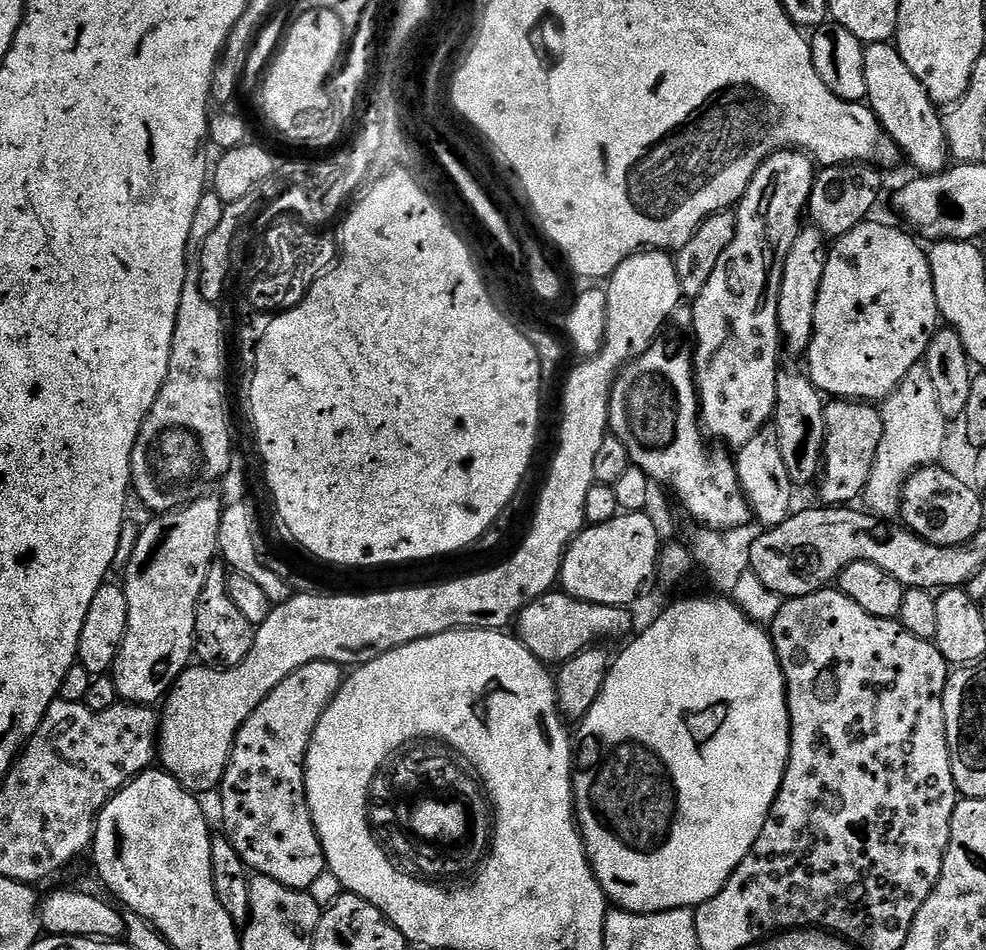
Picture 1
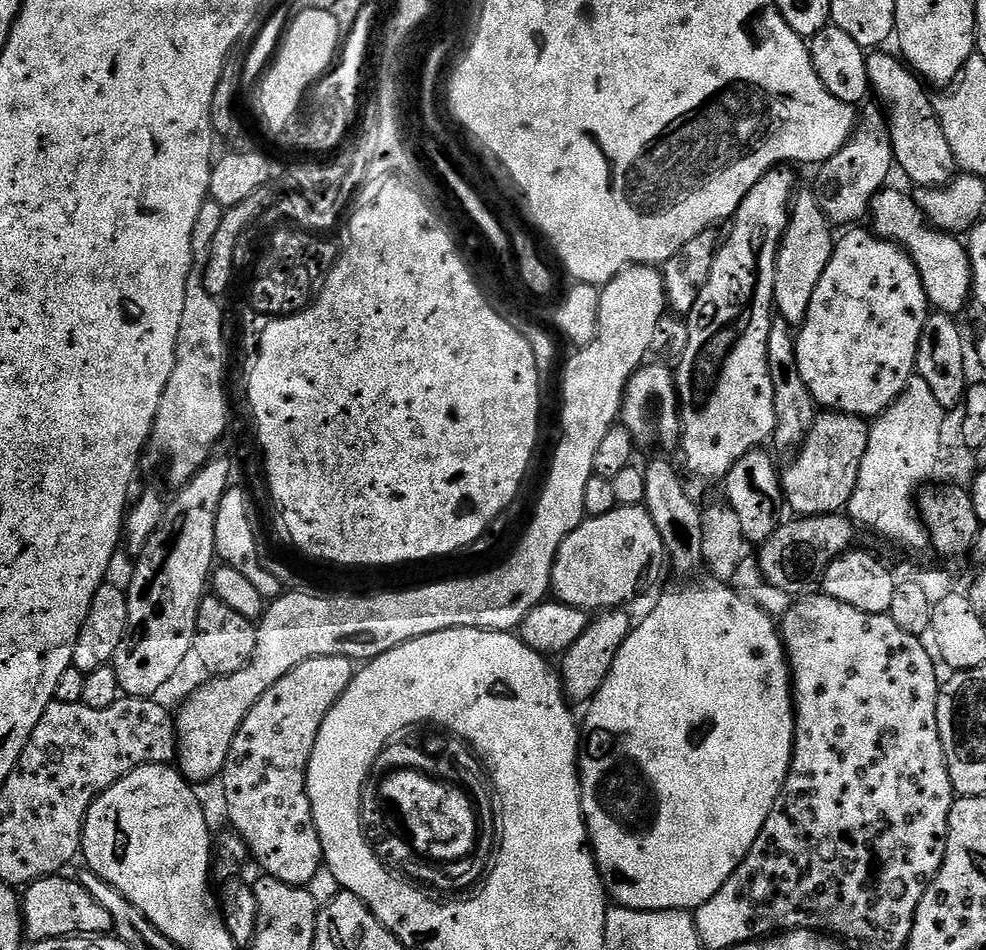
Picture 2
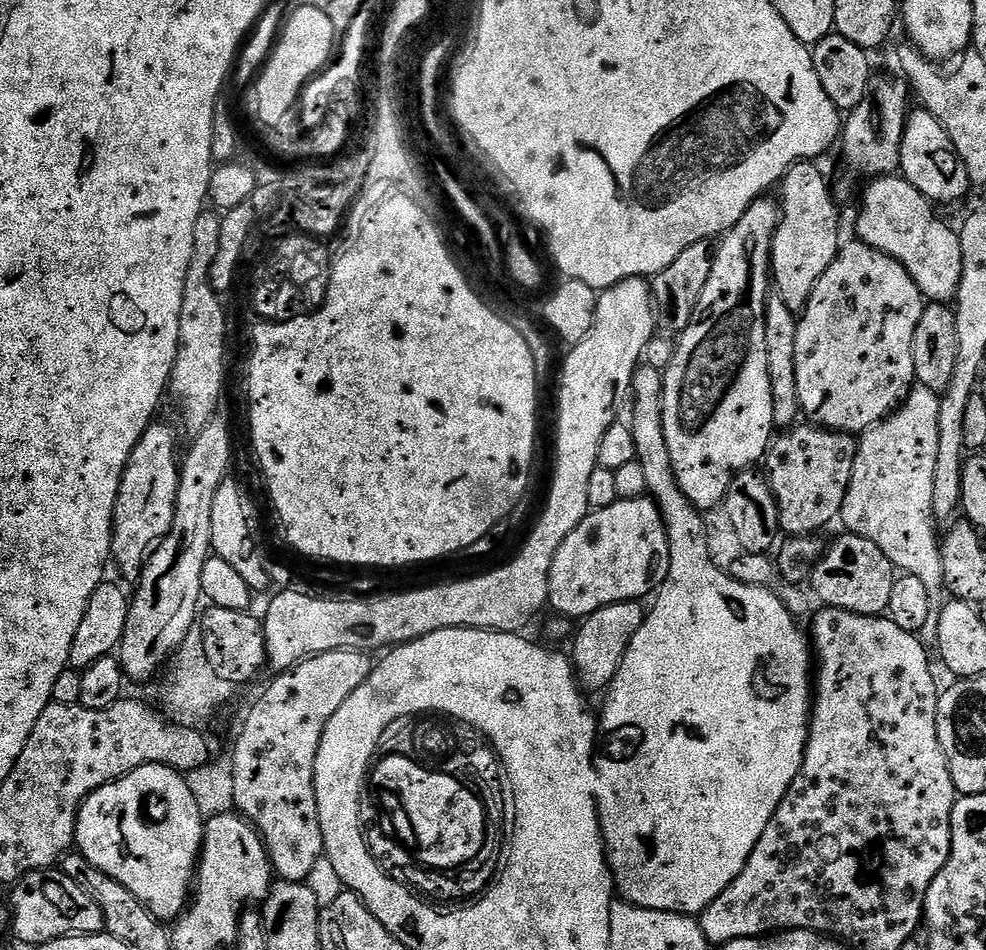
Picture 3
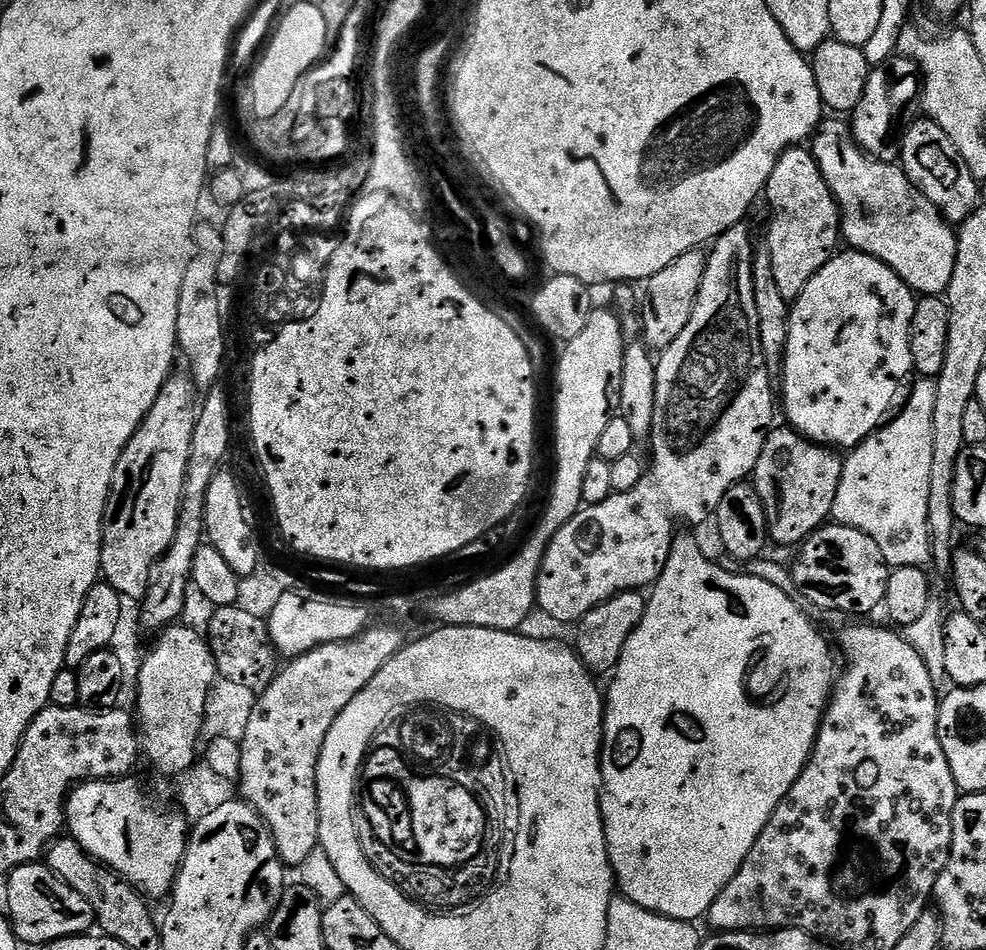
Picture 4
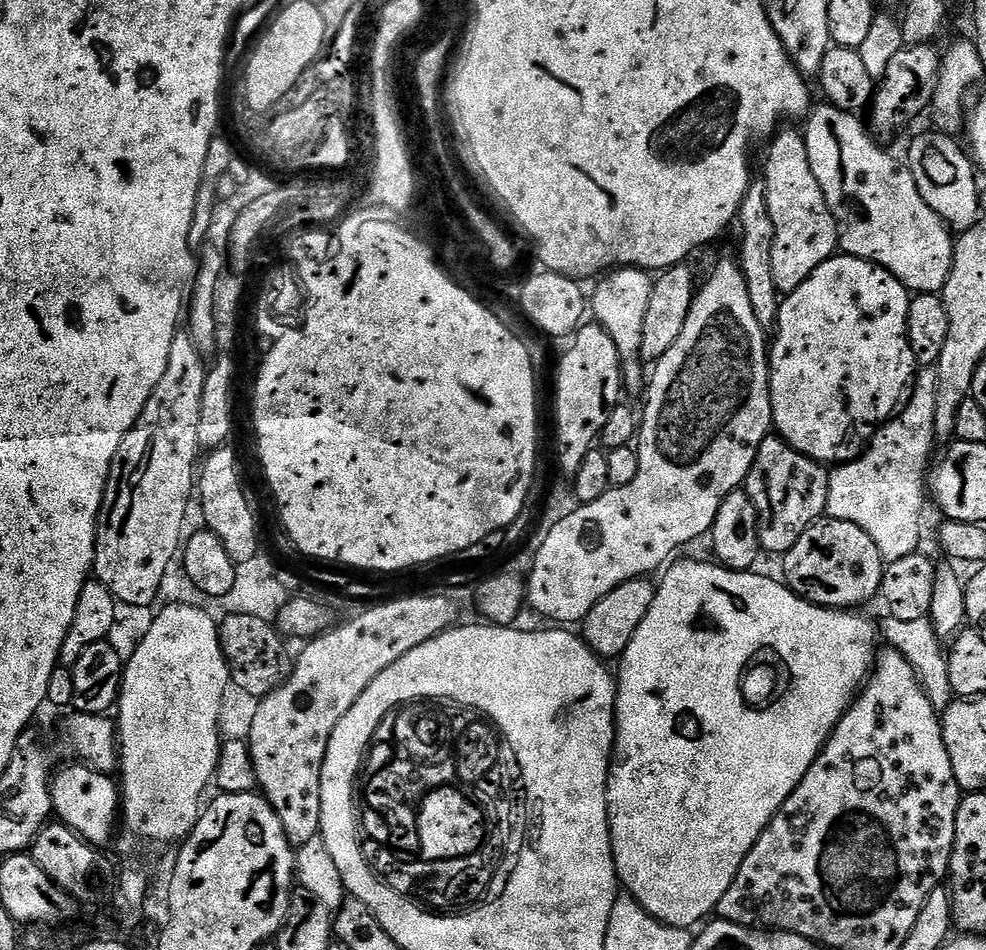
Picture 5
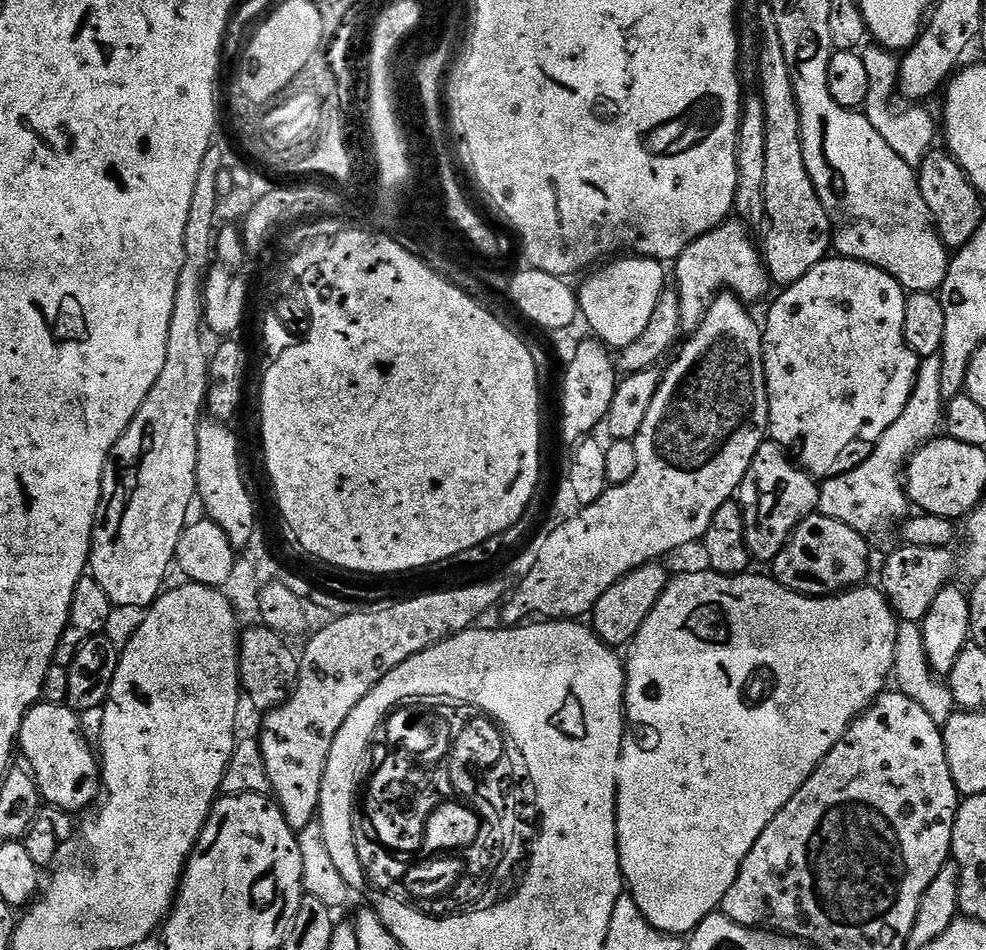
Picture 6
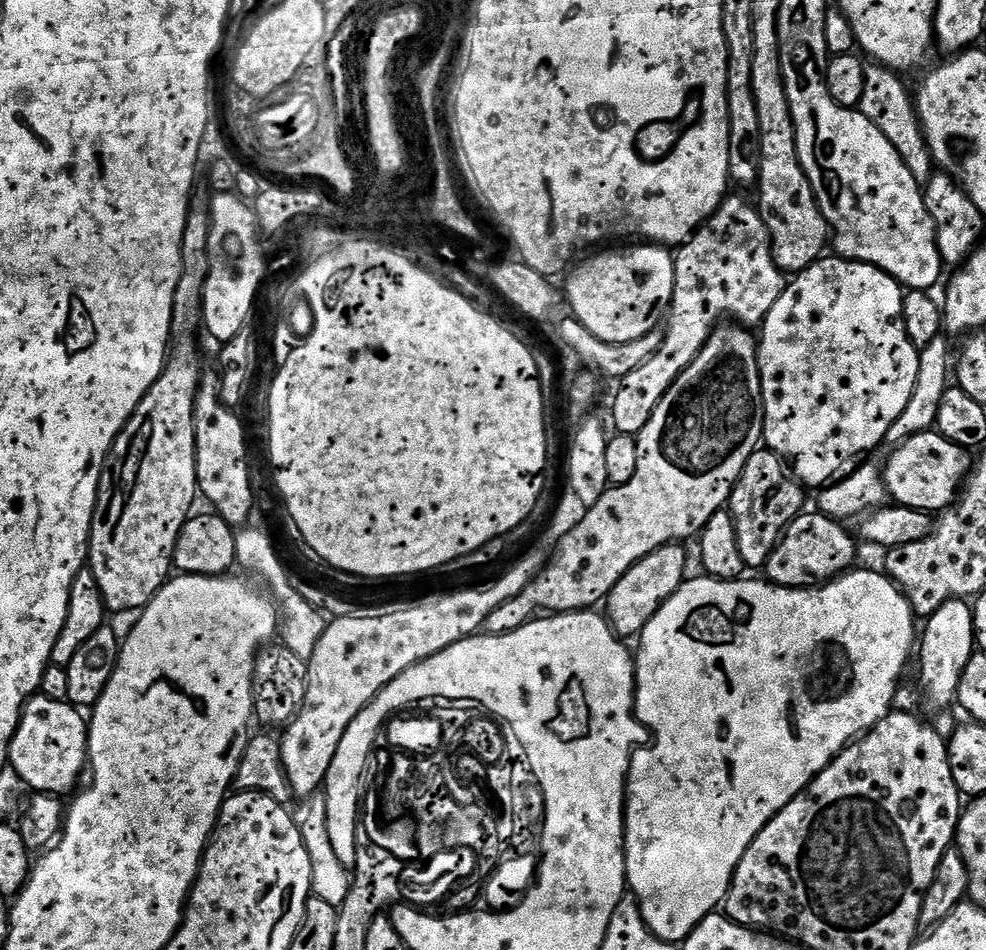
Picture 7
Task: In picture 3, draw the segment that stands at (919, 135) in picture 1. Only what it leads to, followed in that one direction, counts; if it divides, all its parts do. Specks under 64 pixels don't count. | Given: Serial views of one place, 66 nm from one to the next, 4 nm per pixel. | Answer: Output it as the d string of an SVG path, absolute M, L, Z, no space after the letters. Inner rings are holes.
M924 107L915 108L909 111L908 118L904 122L900 172L904 179L910 182L910 186L914 186L914 190L922 193L933 205L956 204L970 190L966 166L963 165L962 158L959 157L938 119Z

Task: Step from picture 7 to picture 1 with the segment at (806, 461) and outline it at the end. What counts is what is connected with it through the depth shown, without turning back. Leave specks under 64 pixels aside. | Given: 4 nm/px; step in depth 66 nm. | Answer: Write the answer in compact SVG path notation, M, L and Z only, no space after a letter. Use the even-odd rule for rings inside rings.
M865 222L854 226L845 236L835 237L834 243L828 250L826 274L822 274L822 286L818 290L818 302L814 310L814 334L806 353L806 371L812 379L812 385L825 397L841 400L858 400L861 402L882 402L910 374L910 370L924 359L924 351L933 332L941 323L942 317L938 310L938 302L934 298L934 278L930 274L928 252L920 249L921 241L915 235L909 234L903 227L891 228L888 224L872 224Z

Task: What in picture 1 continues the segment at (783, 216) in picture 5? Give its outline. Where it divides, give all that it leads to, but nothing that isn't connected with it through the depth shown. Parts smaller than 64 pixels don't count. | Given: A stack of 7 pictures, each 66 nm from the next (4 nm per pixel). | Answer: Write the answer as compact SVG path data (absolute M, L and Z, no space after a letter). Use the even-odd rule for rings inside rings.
M804 226L794 238L790 254L786 254L784 259L782 282L778 290L778 326L787 355L789 352L792 356L803 357L812 341L814 310L818 302L818 290L822 286L822 274L826 274L828 250L824 233L815 226Z

